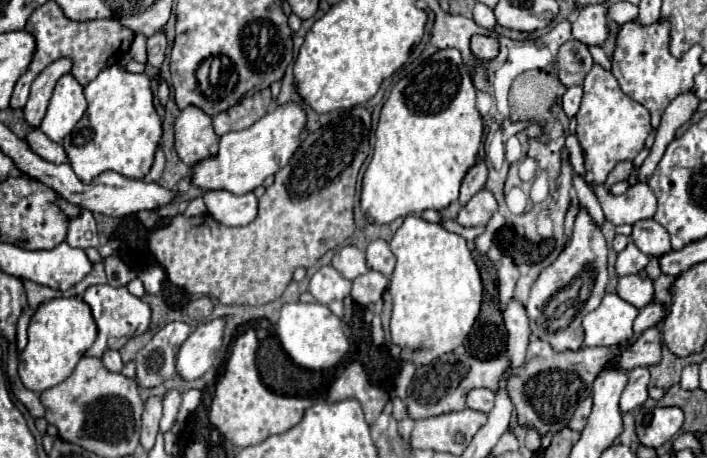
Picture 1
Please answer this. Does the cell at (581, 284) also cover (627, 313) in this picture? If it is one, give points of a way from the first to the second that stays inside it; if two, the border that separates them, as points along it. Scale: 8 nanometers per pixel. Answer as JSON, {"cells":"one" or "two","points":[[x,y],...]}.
{"cells":"two","points":[[583,345],[585,337],[583,328],[584,317],[587,317],[588,313],[595,311],[600,306],[604,295],[607,293]]}

